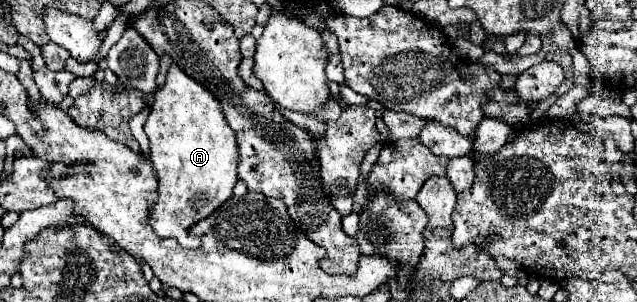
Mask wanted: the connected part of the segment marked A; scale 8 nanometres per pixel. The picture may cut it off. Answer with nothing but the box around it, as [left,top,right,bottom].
[145,64,239,248]

